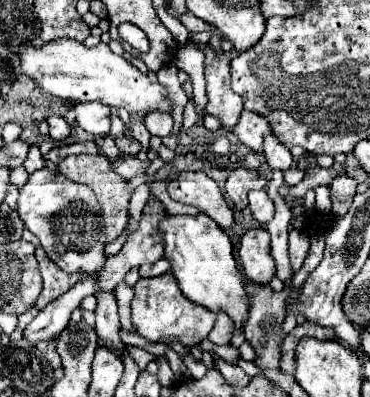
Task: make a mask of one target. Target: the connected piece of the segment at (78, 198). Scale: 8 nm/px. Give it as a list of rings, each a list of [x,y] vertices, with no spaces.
[[[36,170],[34,174],[30,174],[26,186],[20,190],[18,214],[26,228],[38,236],[48,258],[60,270],[66,270],[68,274],[84,272],[84,276],[94,276],[102,270],[106,262],[106,230],[102,222],[102,208],[98,206],[96,194],[86,184],[74,182],[58,170]]]

